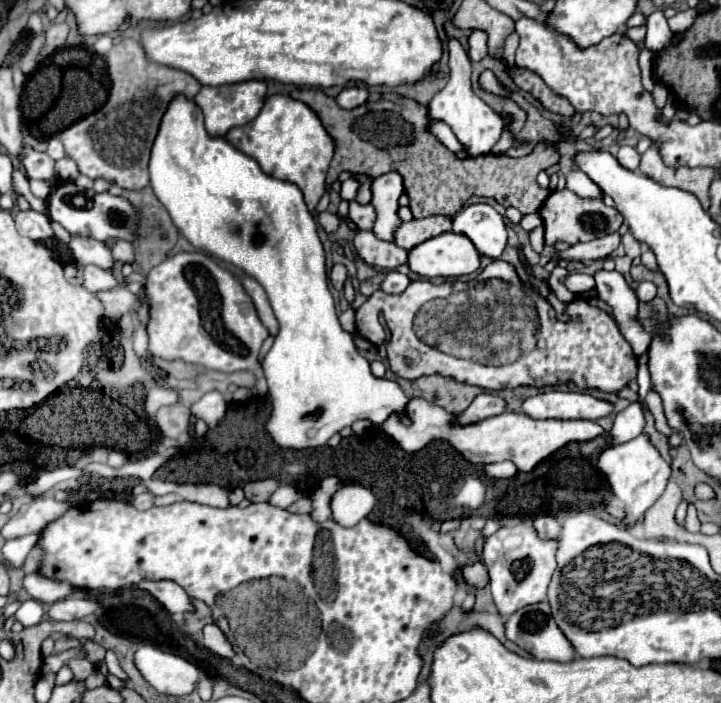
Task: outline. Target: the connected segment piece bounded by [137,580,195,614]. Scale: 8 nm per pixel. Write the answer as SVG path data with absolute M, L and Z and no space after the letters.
M143 580L143 582L137 584L137 588L153 594L171 614L191 614L191 612L195 612L195 606L193 606L189 594L175 582Z

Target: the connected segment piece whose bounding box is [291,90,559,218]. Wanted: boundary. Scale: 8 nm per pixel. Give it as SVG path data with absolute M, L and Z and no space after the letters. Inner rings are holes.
M295 90L291 96L309 104L335 140L335 156L329 166L327 186L337 180L341 170L351 174L367 174L369 178L395 170L403 178L405 192L411 200L413 218L427 218L433 214L455 216L471 196L495 198L505 208L513 206L521 214L531 214L537 212L549 196L549 188L541 188L537 184L537 174L559 162L555 142L539 142L531 154L522 158L485 154L459 160L431 134L427 106L417 104L411 98L395 92L373 92L363 106L343 110L335 98L323 94L321 90Z

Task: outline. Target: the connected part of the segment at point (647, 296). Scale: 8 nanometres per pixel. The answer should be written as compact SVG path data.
M643 281L637 285L637 296L644 302L650 302L657 295L657 287L651 281Z

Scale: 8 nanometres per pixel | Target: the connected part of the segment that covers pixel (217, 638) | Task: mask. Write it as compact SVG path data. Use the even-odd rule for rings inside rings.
M207 624L203 628L203 646L223 658L233 658L233 654L235 654L229 640L225 638L225 634L219 630L217 624Z

